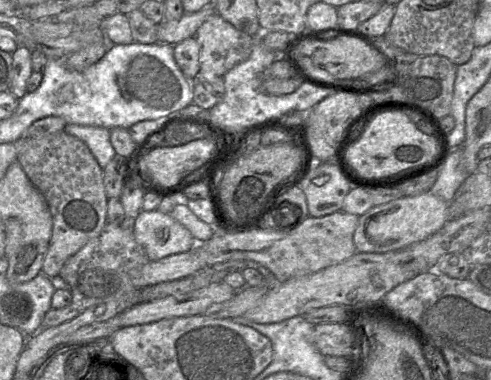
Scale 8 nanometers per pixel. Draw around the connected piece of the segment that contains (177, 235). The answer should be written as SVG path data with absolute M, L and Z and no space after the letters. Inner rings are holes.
M143 211L134 218L133 234L149 261L183 253L195 246L196 240L170 213Z

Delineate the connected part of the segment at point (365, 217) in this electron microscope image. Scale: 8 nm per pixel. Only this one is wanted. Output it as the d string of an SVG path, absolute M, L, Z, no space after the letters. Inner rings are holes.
M431 192L403 196L385 204L375 205L359 216L353 242L357 252L384 253L400 250L436 233L448 220L449 203Z

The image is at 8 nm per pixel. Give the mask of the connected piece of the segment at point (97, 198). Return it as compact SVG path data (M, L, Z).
M64 130L26 139L17 160L48 204L52 233L41 272L49 278L58 277L67 259L98 235L107 222L103 169L89 147Z

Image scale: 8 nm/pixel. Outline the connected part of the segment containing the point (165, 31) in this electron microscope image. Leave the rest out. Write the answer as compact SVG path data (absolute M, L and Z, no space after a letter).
M214 3L206 5L195 13L184 13L174 21L163 21L158 25L158 43L176 45L187 38L194 37L202 24L216 13Z

